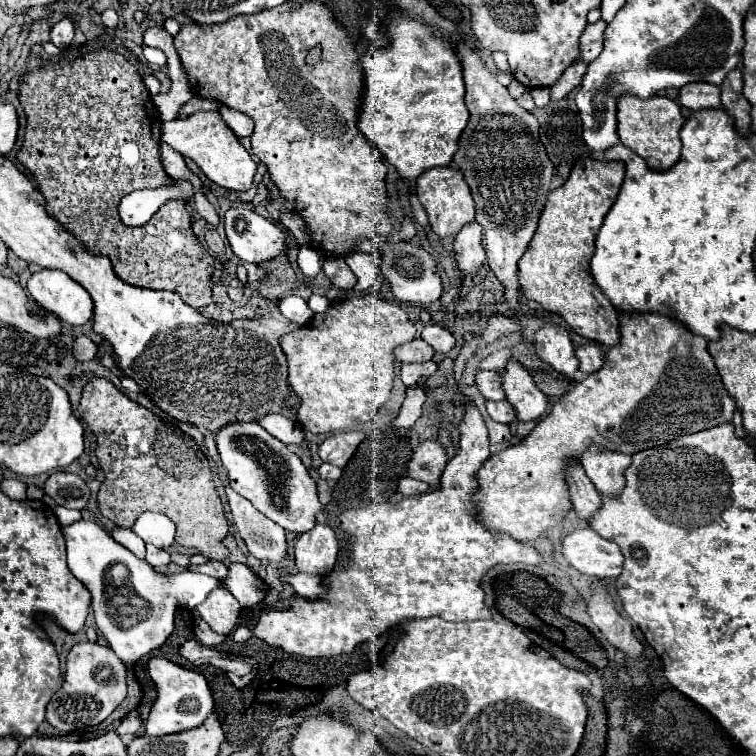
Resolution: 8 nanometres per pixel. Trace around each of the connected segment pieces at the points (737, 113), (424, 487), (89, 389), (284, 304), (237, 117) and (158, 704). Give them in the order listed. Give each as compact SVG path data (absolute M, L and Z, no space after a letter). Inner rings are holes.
M733 69L725 83L721 85L721 103L723 103L723 109L733 117L735 121L735 127L741 135L749 135L749 129L751 129L751 105L749 101L743 97L741 93L743 89L743 81L741 81L741 69Z
M403 477L399 481L399 493L411 497L411 495L421 495L421 493L427 493L431 489L429 483L425 481L417 481L417 479L411 479L411 477Z
M107 379L89 381L83 387L81 403L77 409L81 413L81 419L97 437L95 455L99 467L105 473L105 481L101 483L101 489L97 493L97 507L103 517L111 519L119 527L131 527L141 513L159 511L177 525L175 541L181 547L195 547L215 561L223 561L225 557L229 557L227 547L221 543L229 531L229 525L223 513L221 499L211 481L211 467L207 463L207 457L201 453L199 445L189 435L185 435L181 429L167 427L163 419L131 401Z
M285 297L285 299L281 299L279 301L279 311L289 321L293 321L297 325L305 325L313 317L313 311L309 309L305 299L301 299L301 297Z
M221 107L219 113L225 119L225 123L233 129L233 133L237 137L249 137L253 133L253 121L251 121L251 117L243 115L239 111L233 111L229 107Z
M153 657L149 661L149 675L153 683L157 685L157 699L151 707L149 719L145 723L147 735L167 735L167 733L179 733L185 729L193 729L205 721L205 717L213 711L213 697L207 687L207 681L189 669L183 669L165 657Z

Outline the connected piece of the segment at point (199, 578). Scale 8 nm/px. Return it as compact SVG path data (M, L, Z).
M81 519L69 527L63 527L63 533L67 541L67 565L71 573L89 589L93 597L91 607L93 607L97 629L103 633L103 637L107 639L109 647L117 653L117 657L127 665L139 661L143 655L151 653L153 649L159 649L167 641L167 637L173 633L173 613L179 607L187 607L187 609L197 607L219 585L217 579L207 577L203 573L183 571L183 573L163 575L155 571L145 559L135 557L127 547L119 545L105 529L101 529L93 521Z

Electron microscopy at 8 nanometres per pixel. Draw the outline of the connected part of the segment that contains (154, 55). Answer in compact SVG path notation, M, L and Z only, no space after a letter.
M143 47L143 55L145 55L145 59L149 61L149 65L153 65L153 67L163 67L165 63L167 63L167 57L165 57L165 53L161 51L161 49L155 49L155 47Z

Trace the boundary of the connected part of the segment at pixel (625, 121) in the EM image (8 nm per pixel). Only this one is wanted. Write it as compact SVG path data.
M625 95L617 103L617 121L619 121L617 133L621 143L631 147L639 157L647 159L649 169L667 171L679 161L679 155L681 155L679 131L685 119L681 115L681 107L675 101L667 97L651 97L643 101L633 95Z

